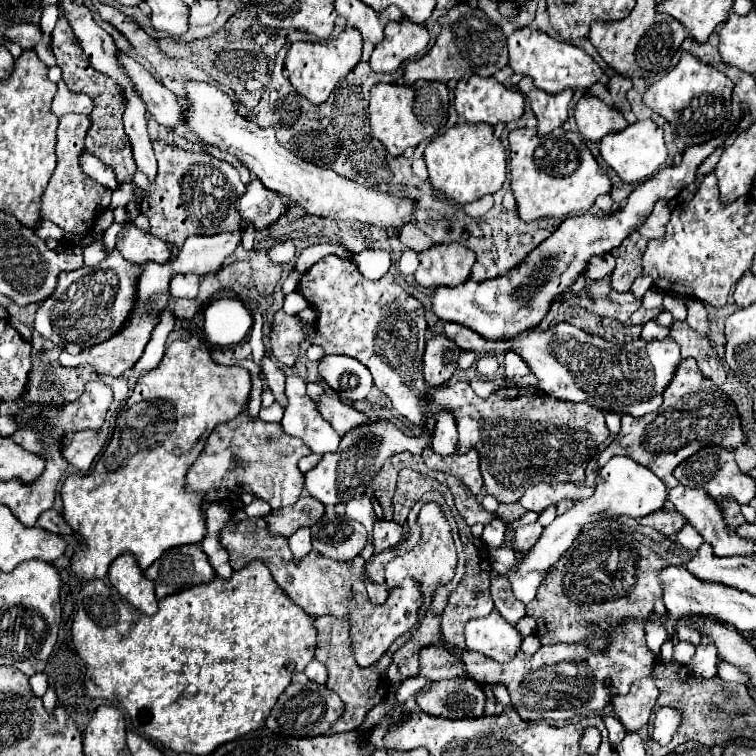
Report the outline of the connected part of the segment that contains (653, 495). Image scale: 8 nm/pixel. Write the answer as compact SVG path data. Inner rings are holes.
M625 457L609 459L609 463L601 471L597 471L595 483L597 485L595 485L593 495L589 499L577 501L567 513L559 515L549 527L545 527L541 539L535 543L533 549L529 549L529 555L525 555L517 561L517 571L507 573L507 577L511 579L511 587L513 587L515 597L519 601L523 601L525 605L535 599L535 593L537 593L541 579L545 579L545 575L549 573L549 567L571 547L571 543L581 533L583 525L593 523L593 521L613 519L619 515L641 519L649 513L661 511L667 501L665 483L661 479L657 479L655 473L651 473L647 467L641 467L633 459L625 459Z

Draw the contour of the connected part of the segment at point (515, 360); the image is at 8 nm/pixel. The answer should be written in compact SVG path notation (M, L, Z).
M513 351L505 355L505 363L503 363L503 367L505 367L505 377L507 377L507 379L509 379L509 377L521 377L521 375L529 375L529 373L531 373L529 365L521 361L521 355L519 355L519 353L515 355Z

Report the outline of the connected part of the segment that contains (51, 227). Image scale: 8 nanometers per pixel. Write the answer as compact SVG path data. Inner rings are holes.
M43 221L41 223L41 227L35 231L41 239L47 239L47 237L53 237L53 239L63 239L63 231L59 231L57 229L57 225L55 223L51 223L51 221Z

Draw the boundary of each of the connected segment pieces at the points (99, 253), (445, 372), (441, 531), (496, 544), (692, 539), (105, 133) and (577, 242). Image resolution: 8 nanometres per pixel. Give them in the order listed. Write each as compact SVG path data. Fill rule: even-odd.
M93 241L89 247L83 249L83 255L85 255L85 265L93 265L93 263L99 263L101 259L105 259L105 249L101 249L101 245L97 241Z
M435 335L429 339L423 355L425 381L431 387L443 387L457 369L459 353L461 349L453 341L445 339L445 335Z
M425 503L421 507L419 525L423 529L421 543L413 551L396 557L385 566L385 583L393 590L406 578L417 579L421 583L421 591L424 597L422 607L426 606L428 609L435 589L441 585L447 585L453 579L455 569L457 569L457 551L455 551L453 537L451 537L451 525L445 519L439 503Z
M493 519L489 525L485 525L481 539L489 547L489 551L497 551L503 543L503 535L505 535L505 523L501 519Z
M687 525L685 531L681 531L681 535L675 535L675 541L681 543L689 551L697 551L701 547L701 543L703 543L703 537L691 525Z
M59 7L59 19L57 19L55 31L51 33L51 45L53 45L56 65L61 68L62 80L65 81L65 85L71 91L75 91L75 93L85 93L85 95L93 97L93 101L95 101L95 109L89 115L93 125L91 125L89 135L85 139L87 151L91 155L99 157L105 165L109 165L115 171L119 183L131 183L133 181L133 153L131 153L129 137L123 131L123 119L121 119L121 115L125 111L123 109L125 103L123 103L121 89L107 75L101 75L99 71L93 71L93 67L85 59L85 53L81 51L81 47L77 43L77 37L73 35L73 29L71 29L67 17L63 15L63 9L61 7Z
M731 131L729 135L723 135L719 139L711 139L703 145L689 147L683 153L683 161L679 167L675 167L675 169L665 167L657 175L647 179L645 183L637 185L635 191L629 195L625 207L611 213L609 217L595 217L591 213L567 217L551 237L547 237L539 247L535 247L507 275L499 275L499 277L483 281L483 283L475 283L475 281L467 279L465 283L457 285L457 287L439 287L433 295L435 315L441 321L465 325L489 341L515 339L517 335L521 335L529 329L535 329L547 317L555 297L569 291L573 287L573 283L585 275L591 257L603 257L605 253L609 253L611 249L621 245L629 233L633 233L635 229L639 229L645 223L645 219L653 211L653 205L657 199L677 197L681 189L685 189L689 183L695 181L697 167L717 147L723 147L735 135L737 135L737 131Z

